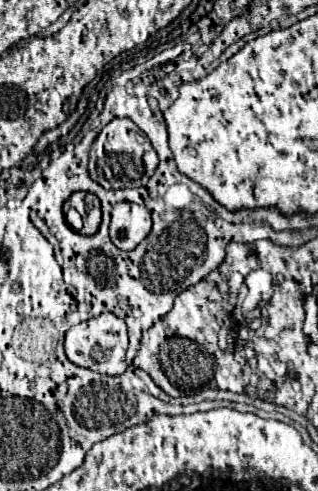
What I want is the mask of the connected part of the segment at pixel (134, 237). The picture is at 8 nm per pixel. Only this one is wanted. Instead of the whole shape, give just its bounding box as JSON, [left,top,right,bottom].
[110,203,152,251]

